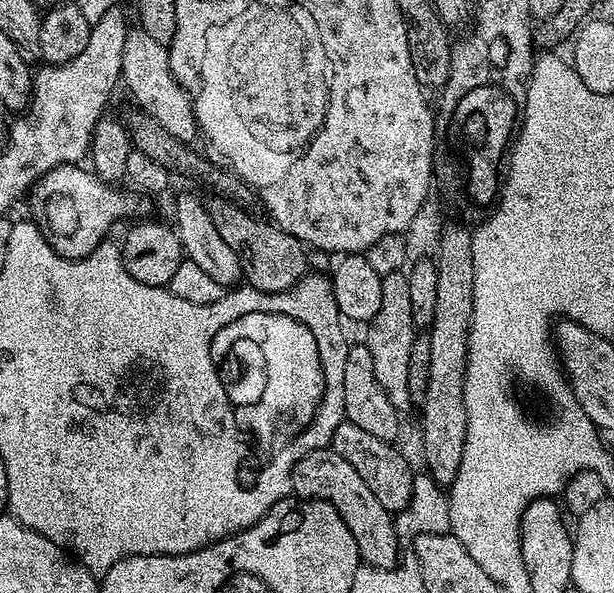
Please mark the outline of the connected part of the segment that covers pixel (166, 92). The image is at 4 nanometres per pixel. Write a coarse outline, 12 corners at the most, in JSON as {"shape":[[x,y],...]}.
{"shape":[[140,28],[124,40],[133,105],[176,140],[200,131],[169,49]]}

